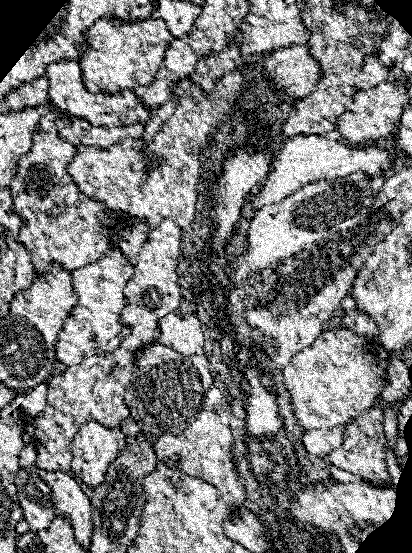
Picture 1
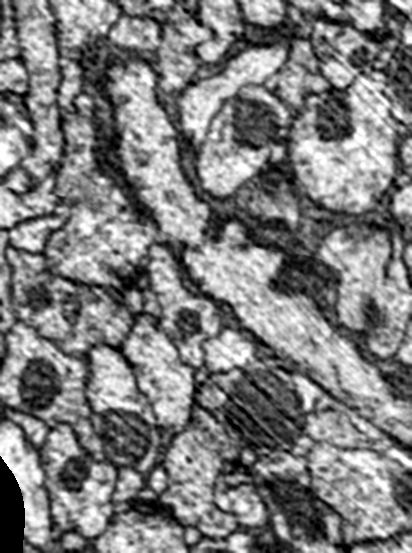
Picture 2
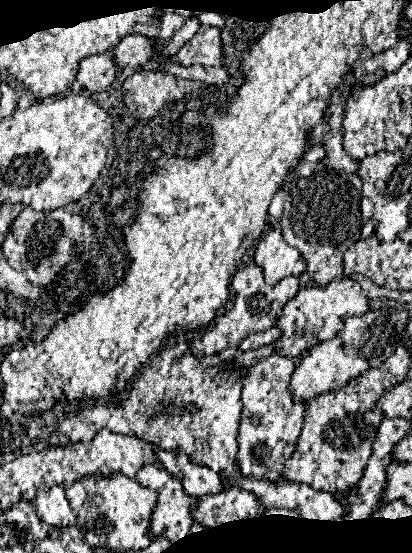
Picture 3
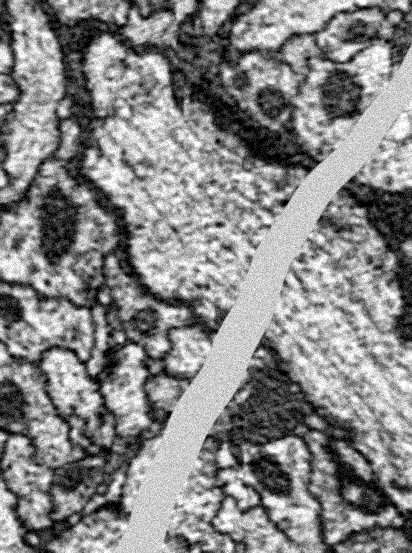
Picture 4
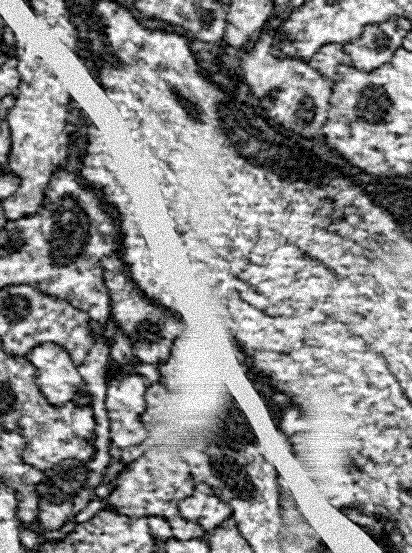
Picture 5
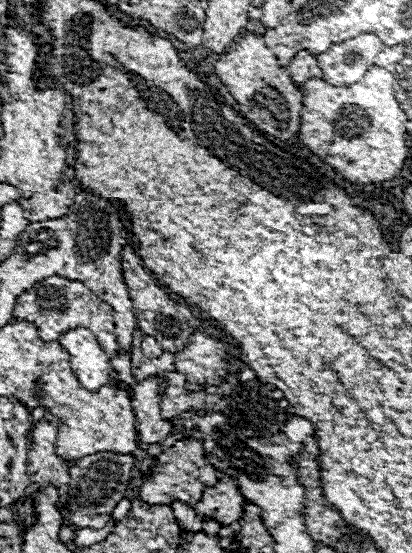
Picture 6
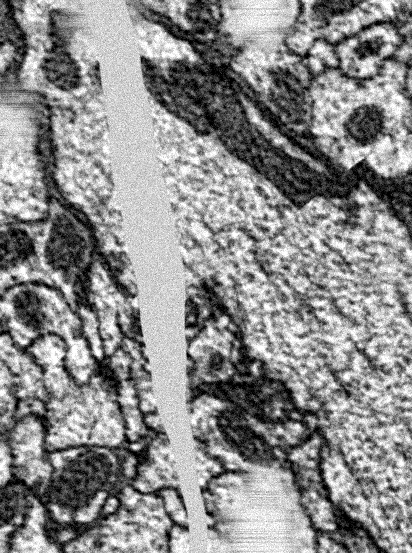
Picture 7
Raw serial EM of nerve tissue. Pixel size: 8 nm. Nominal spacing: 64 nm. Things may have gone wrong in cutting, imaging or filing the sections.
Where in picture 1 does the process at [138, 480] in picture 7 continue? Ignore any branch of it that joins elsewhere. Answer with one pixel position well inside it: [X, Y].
[92, 389]

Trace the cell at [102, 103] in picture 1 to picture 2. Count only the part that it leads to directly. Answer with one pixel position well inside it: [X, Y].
[5, 209]

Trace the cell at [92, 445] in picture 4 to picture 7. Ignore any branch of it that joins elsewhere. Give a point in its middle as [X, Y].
[51, 353]

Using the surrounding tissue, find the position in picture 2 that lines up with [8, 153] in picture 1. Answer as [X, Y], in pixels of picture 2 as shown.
[0, 295]

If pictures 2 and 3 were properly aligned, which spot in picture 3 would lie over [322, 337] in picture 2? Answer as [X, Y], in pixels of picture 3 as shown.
[231, 164]

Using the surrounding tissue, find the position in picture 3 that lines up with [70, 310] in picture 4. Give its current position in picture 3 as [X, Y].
[254, 386]

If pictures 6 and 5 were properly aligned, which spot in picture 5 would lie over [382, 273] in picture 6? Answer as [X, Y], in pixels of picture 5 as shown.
[391, 257]

